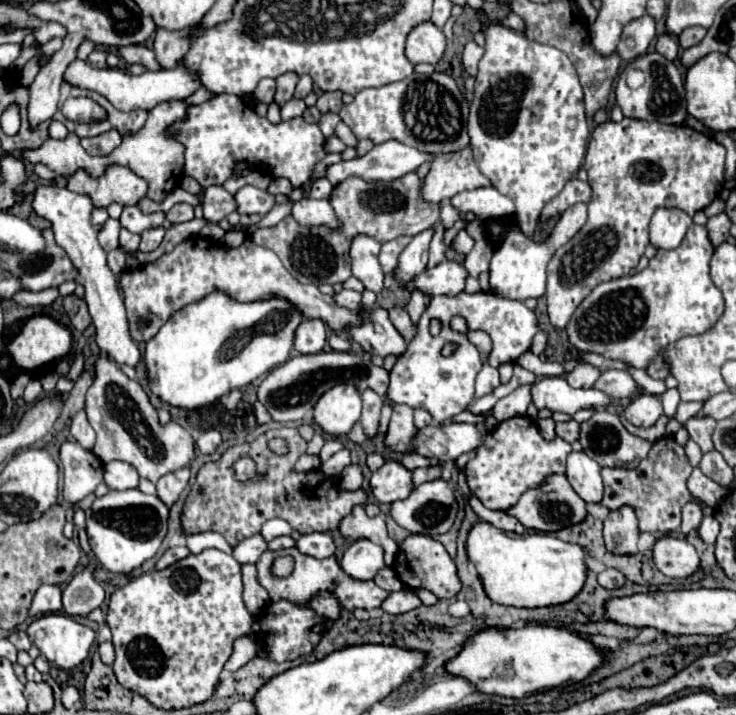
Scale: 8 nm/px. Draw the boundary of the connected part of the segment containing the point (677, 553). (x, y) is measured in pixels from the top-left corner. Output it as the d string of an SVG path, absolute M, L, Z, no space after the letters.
M664 536L654 544L652 558L656 568L668 578L688 578L700 570L700 556L696 548L680 538Z

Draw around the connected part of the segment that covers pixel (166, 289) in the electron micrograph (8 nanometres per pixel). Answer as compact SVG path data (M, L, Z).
M200 236L188 238L186 242L180 242L170 254L160 256L156 262L150 262L138 270L126 270L122 274L120 286L124 290L124 304L126 304L128 322L130 322L130 336L136 342L148 342L160 330L160 326L172 316L172 312L180 310L184 304L190 304L192 300L200 300L200 298L208 296L216 288L220 288L222 292L228 292L228 296L232 296L236 300L260 300L260 296L268 296L268 292L276 292L276 296L288 296L288 300L292 300L292 304L296 304L300 308L300 312L304 312L306 318L318 318L324 324L328 324L334 332L342 332L342 330L348 330L352 326L362 324L362 310L342 308L334 302L332 296L322 294L318 290L318 286L300 284L284 268L284 264L280 262L276 252L272 252L270 248L256 246L252 240L246 240L240 248L226 248L226 246L216 248L216 244L210 244L208 240L204 240Z

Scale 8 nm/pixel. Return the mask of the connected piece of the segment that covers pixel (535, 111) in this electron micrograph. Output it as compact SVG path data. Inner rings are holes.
M488 26L486 52L480 60L474 100L470 106L468 134L476 166L486 178L490 178L496 190L514 202L514 216L522 232L532 238L544 204L556 196L580 170L590 136L584 114L582 86L568 56L552 46L528 40L522 32L514 32L504 26Z

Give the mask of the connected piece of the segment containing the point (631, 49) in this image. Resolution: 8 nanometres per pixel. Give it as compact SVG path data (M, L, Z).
M644 14L624 26L624 32L622 32L622 38L618 44L618 54L622 56L622 60L630 62L648 50L654 36L656 36L654 20L652 20L652 16Z

